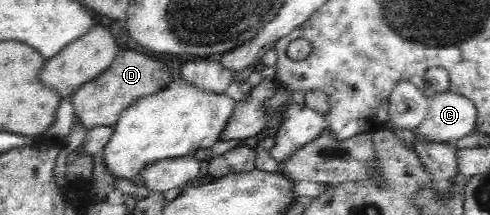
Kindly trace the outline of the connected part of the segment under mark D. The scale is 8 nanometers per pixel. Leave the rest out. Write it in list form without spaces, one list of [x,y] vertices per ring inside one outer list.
[[[119,50],[119,55],[109,68],[96,76],[95,80],[81,85],[71,95],[74,116],[80,120],[87,131],[97,126],[113,126],[117,122],[118,116],[127,107],[134,104],[140,97],[167,89],[171,80],[173,78],[165,64],[161,64],[145,54],[131,52],[131,50]]]

